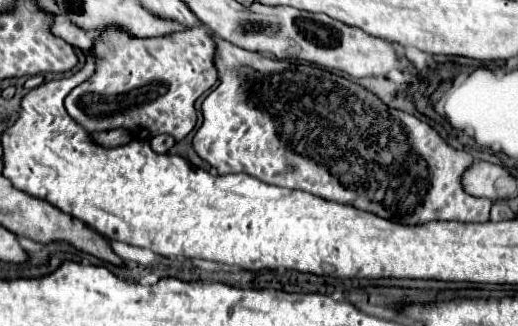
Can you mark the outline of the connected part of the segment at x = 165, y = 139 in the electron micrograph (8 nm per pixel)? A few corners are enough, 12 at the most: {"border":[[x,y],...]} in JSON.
{"border":[[164,134],[150,140],[150,148],[166,154],[174,140]]}

